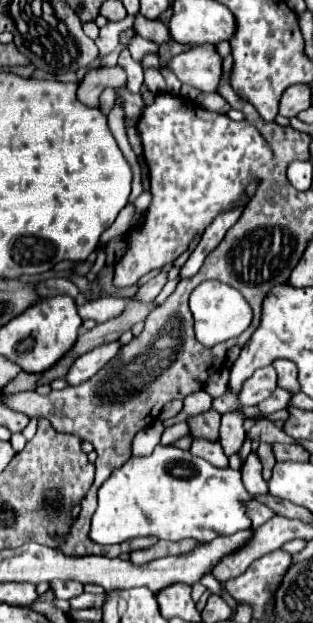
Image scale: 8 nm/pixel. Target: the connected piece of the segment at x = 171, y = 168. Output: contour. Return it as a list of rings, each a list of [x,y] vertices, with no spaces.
[[[169,93],[157,95],[153,105],[145,107],[137,129],[141,133],[143,155],[149,165],[153,201],[145,213],[143,223],[127,235],[129,249],[115,267],[113,285],[121,289],[135,285],[145,273],[173,263],[187,249],[191,239],[197,233],[205,231],[217,211],[225,211],[225,207],[229,207],[233,199],[241,197],[241,191],[245,191],[245,183],[249,183],[249,179],[261,181],[269,175],[269,171],[273,171],[273,153],[269,151],[265,139],[261,139],[261,133],[255,131],[255,127],[249,127],[249,123],[245,121],[231,121],[227,115],[189,105]]]

